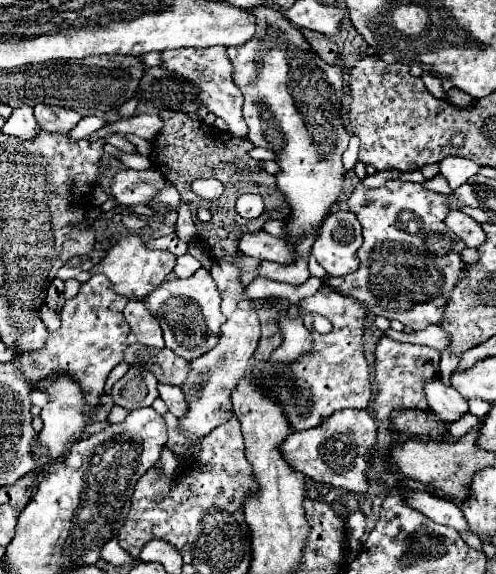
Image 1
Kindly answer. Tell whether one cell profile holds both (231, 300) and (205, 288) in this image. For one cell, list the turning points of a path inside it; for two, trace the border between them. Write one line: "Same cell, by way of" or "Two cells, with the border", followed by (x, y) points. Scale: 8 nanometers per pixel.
Two cells, with the border (219, 338), (221, 327), (227, 322), (227, 318), (222, 314), (221, 296), (214, 279), (211, 279), (209, 270)

